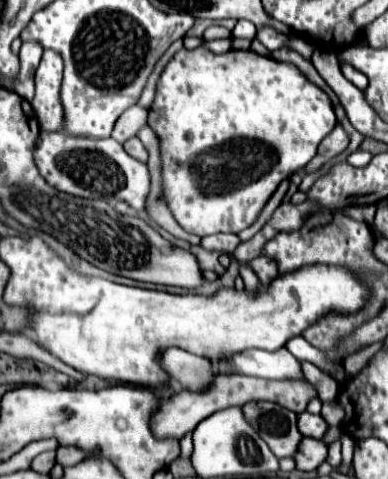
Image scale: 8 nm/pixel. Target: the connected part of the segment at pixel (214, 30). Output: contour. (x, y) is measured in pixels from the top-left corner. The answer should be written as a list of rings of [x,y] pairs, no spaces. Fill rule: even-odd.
[[[214,25],[214,27],[208,27],[208,29],[204,31],[204,37],[202,37],[202,39],[210,41],[210,39],[226,39],[226,37],[230,37],[230,31],[228,31],[226,27]]]

